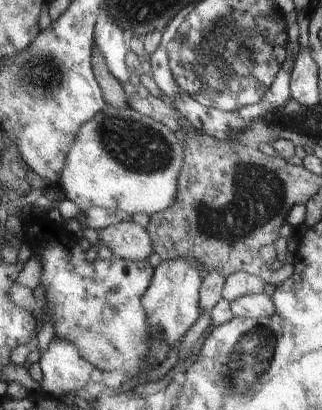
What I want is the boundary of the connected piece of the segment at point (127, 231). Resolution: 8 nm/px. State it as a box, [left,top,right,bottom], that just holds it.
[99,219,155,261]

